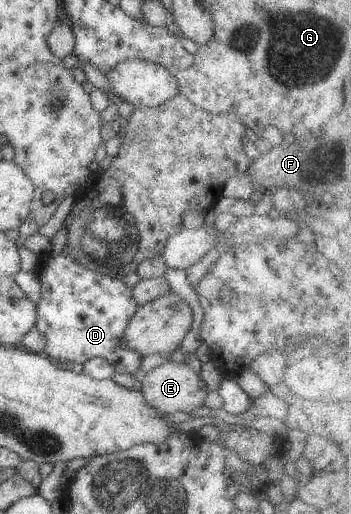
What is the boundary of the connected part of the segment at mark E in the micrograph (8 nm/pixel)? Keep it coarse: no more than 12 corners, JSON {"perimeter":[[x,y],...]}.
{"perimeter":[[188,363],[141,375],[144,401],[162,413],[202,407],[207,384]]}

